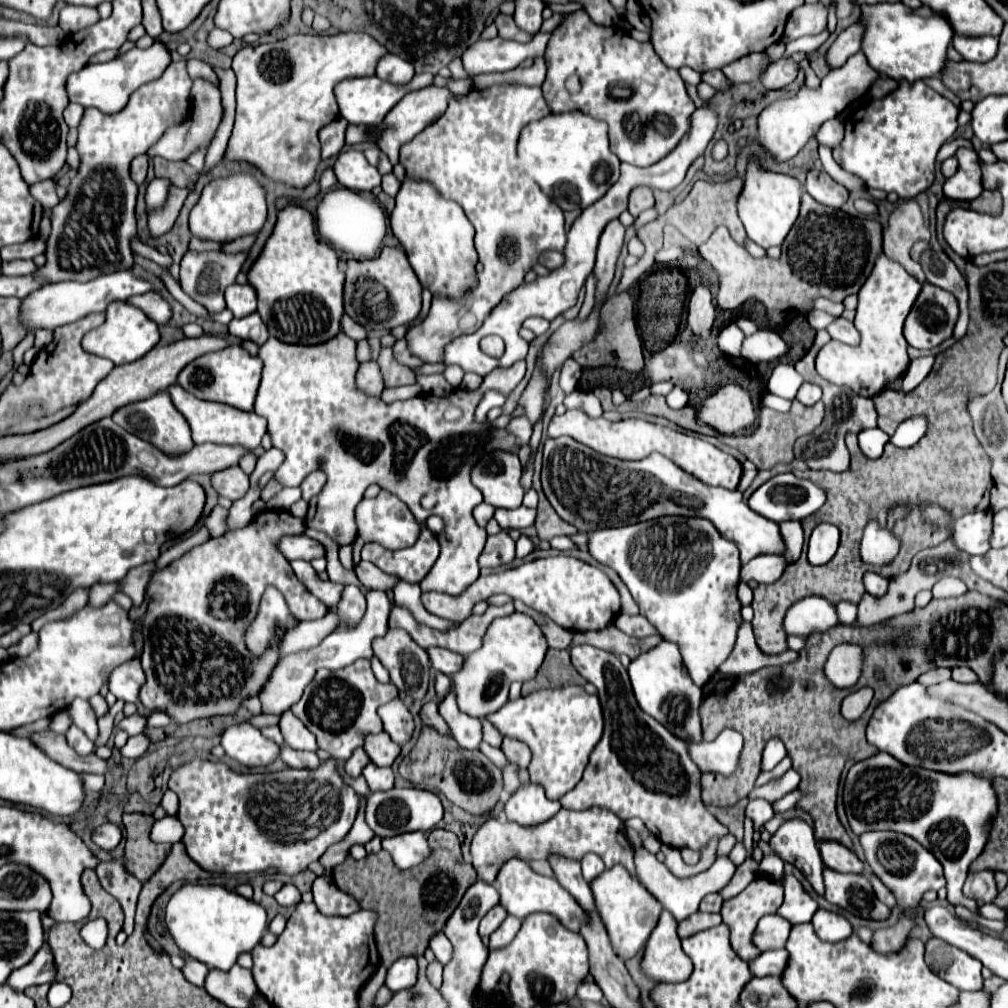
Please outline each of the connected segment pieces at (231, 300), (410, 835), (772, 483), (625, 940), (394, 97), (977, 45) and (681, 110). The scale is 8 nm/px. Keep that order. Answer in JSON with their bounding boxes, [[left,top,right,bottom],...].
[[225,284,257,318],[383,832,429,868],[747,472,825,522],[591,866,663,960],[335,72,433,126],[953,36,999,62],[541,10,695,166]]

